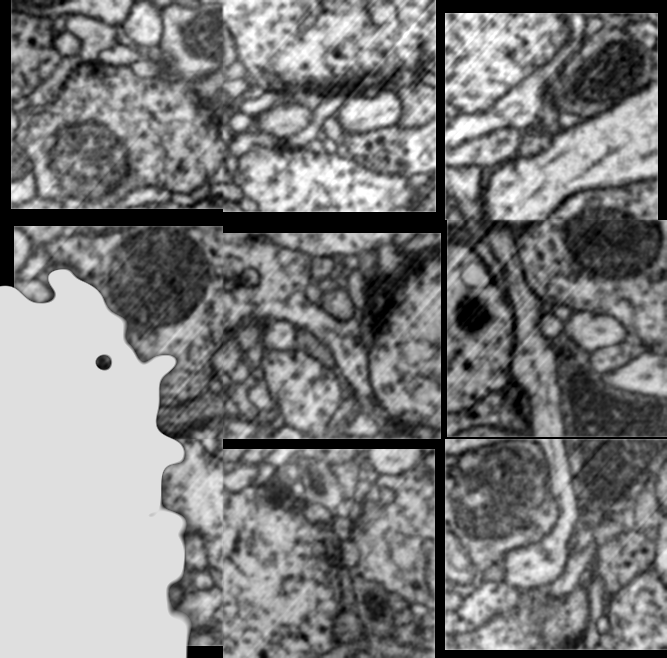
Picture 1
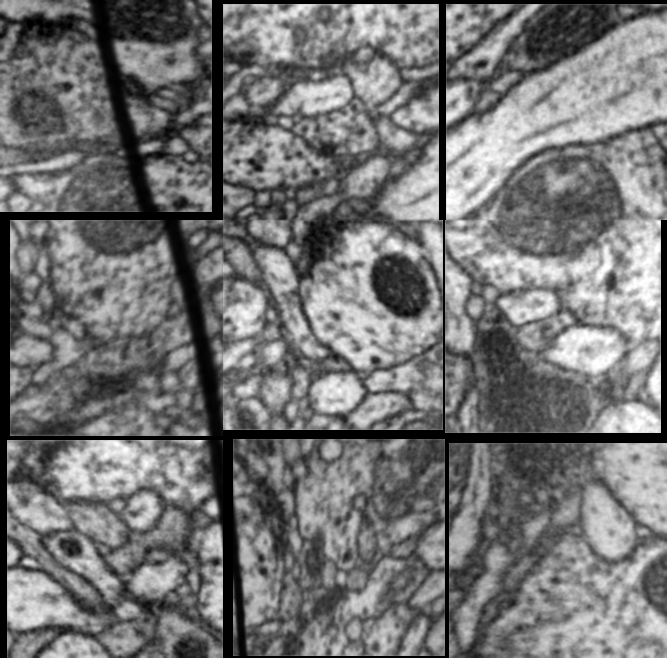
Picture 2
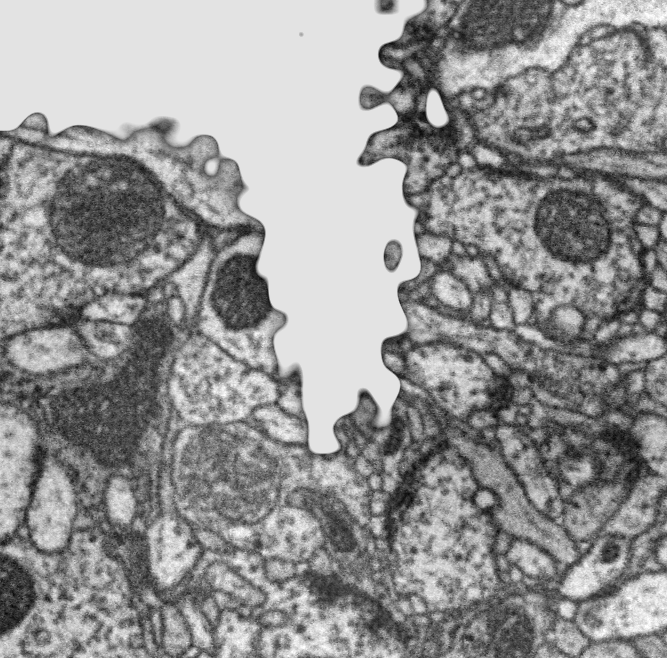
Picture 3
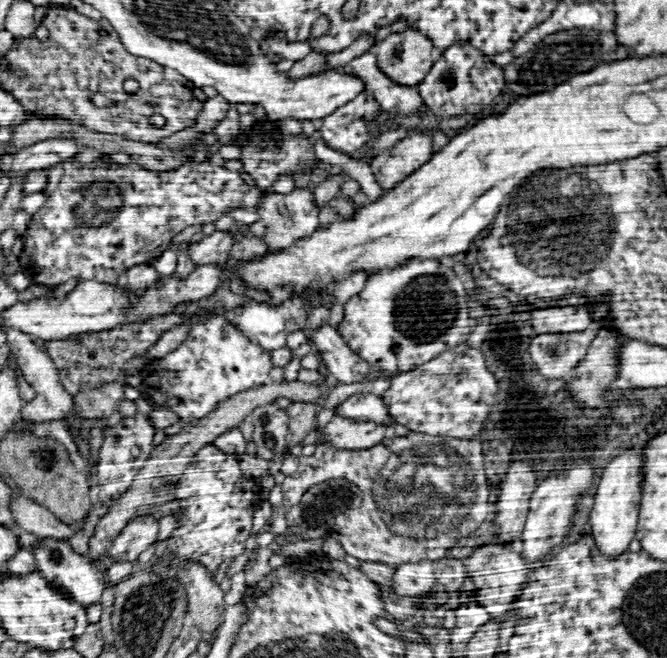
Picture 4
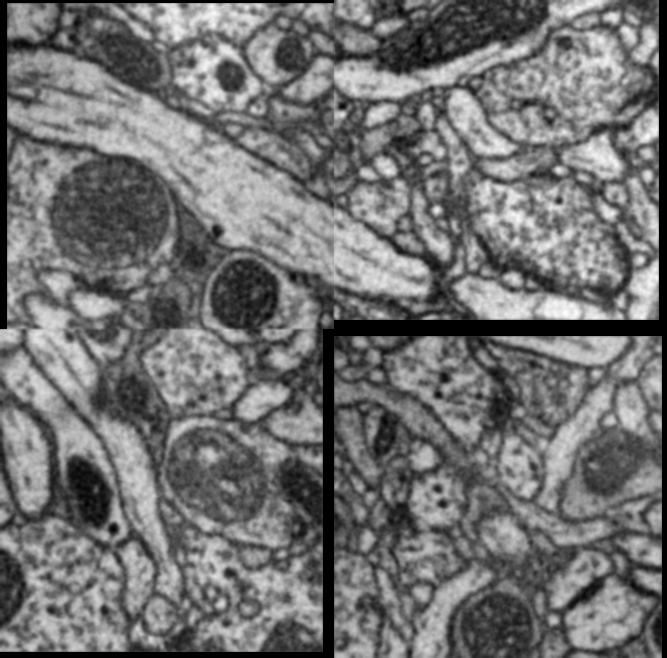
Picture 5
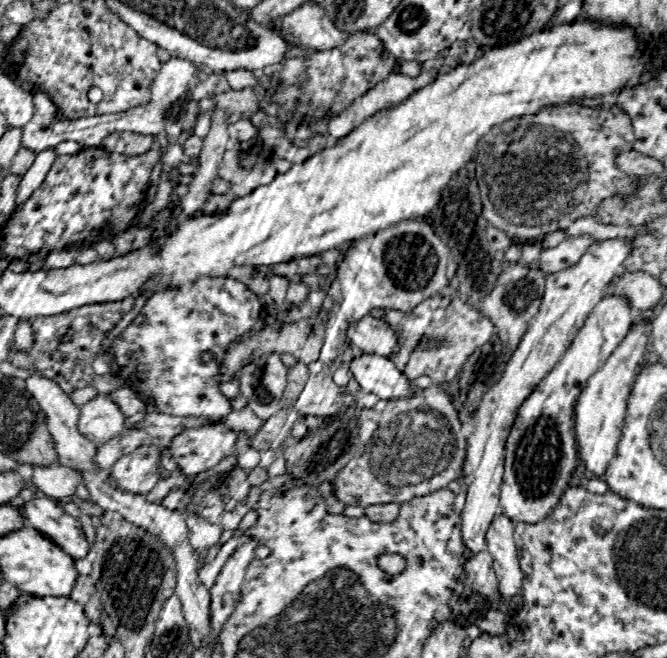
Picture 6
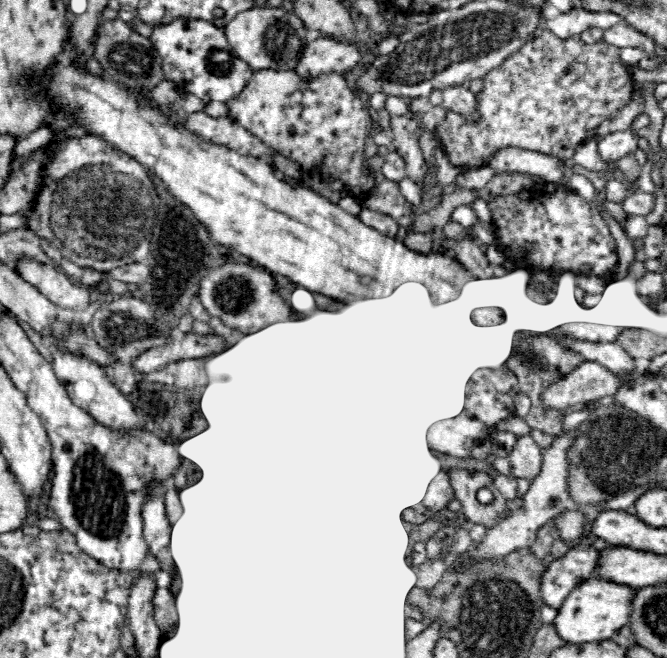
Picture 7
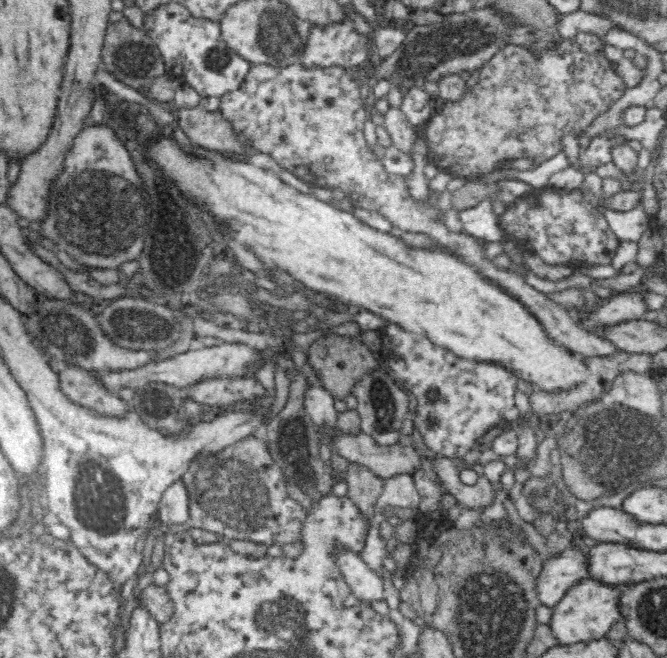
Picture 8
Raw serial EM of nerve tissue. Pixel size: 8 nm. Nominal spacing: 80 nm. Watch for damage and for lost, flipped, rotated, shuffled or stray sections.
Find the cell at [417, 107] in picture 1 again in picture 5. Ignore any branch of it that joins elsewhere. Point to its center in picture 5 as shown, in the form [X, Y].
[276, 57]

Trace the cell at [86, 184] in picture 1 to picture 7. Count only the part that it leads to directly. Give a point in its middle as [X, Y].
[523, 107]

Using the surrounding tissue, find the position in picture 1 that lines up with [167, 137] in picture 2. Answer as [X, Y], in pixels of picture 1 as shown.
[227, 180]

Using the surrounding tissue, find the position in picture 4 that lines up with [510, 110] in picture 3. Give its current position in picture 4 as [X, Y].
[171, 101]

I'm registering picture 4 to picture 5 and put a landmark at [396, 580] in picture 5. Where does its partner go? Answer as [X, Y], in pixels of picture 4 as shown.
[246, 546]

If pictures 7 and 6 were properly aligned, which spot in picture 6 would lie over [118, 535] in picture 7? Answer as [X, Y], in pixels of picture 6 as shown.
[523, 496]

